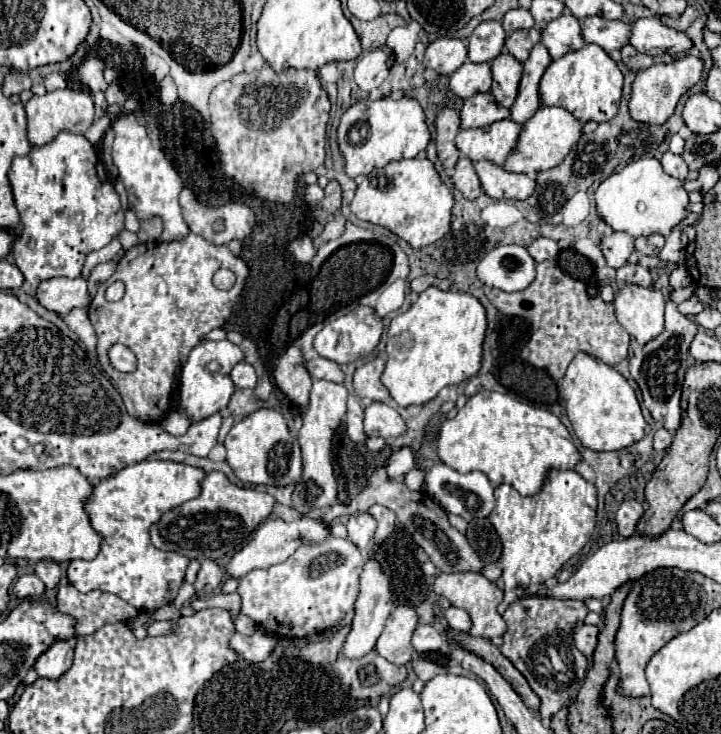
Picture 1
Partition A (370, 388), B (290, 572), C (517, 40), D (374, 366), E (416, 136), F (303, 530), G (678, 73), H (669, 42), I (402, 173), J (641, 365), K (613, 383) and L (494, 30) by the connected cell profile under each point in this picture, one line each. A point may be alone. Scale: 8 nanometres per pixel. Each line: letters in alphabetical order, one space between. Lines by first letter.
A D
B
C
E
F
G
H
I
J
K
L

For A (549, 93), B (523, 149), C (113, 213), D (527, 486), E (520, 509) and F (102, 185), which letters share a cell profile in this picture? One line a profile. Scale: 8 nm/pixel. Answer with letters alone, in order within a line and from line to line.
A
B
C F
D
E

